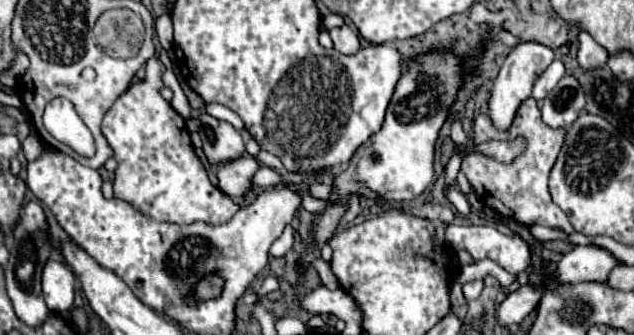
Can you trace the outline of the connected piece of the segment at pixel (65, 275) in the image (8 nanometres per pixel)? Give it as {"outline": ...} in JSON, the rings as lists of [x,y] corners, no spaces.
{"outline":[[[48,262],[42,272],[42,290],[46,306],[52,312],[68,312],[74,304],[74,272],[66,262]]]}

